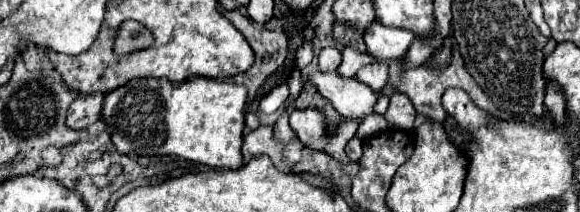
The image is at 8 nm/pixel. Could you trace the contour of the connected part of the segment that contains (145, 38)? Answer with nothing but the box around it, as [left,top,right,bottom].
[114,22,152,54]

